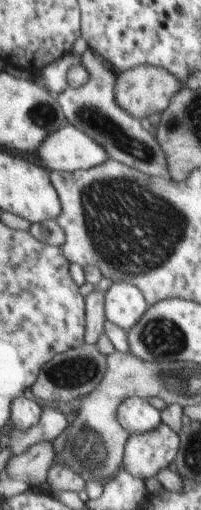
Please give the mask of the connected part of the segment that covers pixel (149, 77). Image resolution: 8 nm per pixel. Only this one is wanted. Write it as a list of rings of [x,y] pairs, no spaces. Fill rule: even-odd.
[[[150,64],[141,65],[118,73],[114,90],[116,103],[131,116],[146,122],[151,114],[165,111],[173,95],[176,95],[185,85],[166,68]]]

